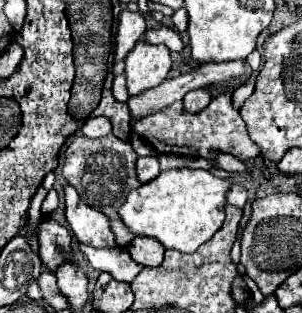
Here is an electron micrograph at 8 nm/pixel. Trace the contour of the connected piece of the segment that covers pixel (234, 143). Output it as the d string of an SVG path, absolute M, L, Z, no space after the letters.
M219 93L213 97L213 103L209 103L203 111L199 113L189 113L183 107L183 101L175 101L161 111L143 117L141 121L135 123L135 131L149 141L149 145L157 153L177 153L177 155L187 155L187 157L203 157L215 167L215 153L231 153L233 157L241 161L253 161L259 157L259 145L251 141L247 135L245 123L239 115L239 111L231 103L231 93Z

